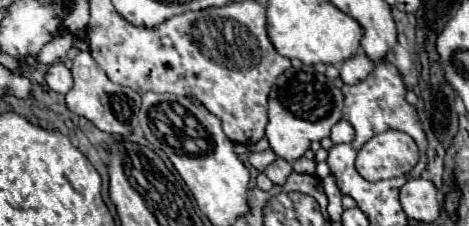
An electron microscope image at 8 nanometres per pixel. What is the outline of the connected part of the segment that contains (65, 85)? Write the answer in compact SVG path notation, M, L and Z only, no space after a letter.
M55 62L49 66L47 70L47 76L45 76L47 84L51 90L59 92L59 94L67 94L73 86L73 76L71 76L71 70L63 64L63 62Z

